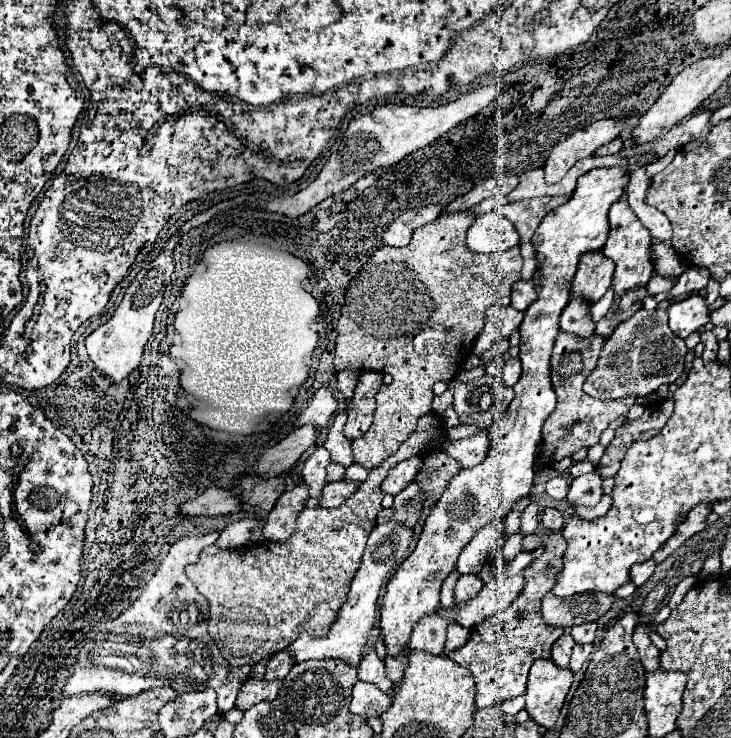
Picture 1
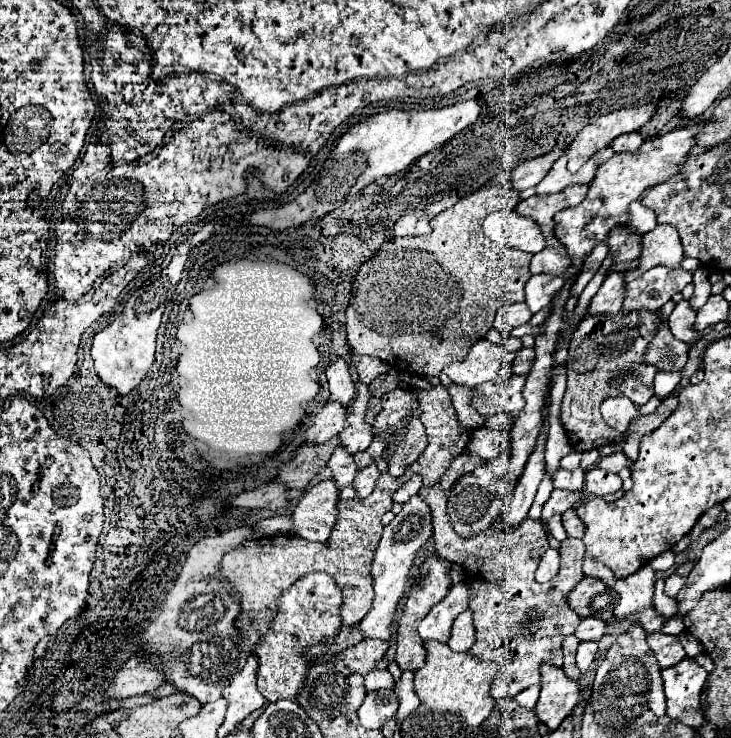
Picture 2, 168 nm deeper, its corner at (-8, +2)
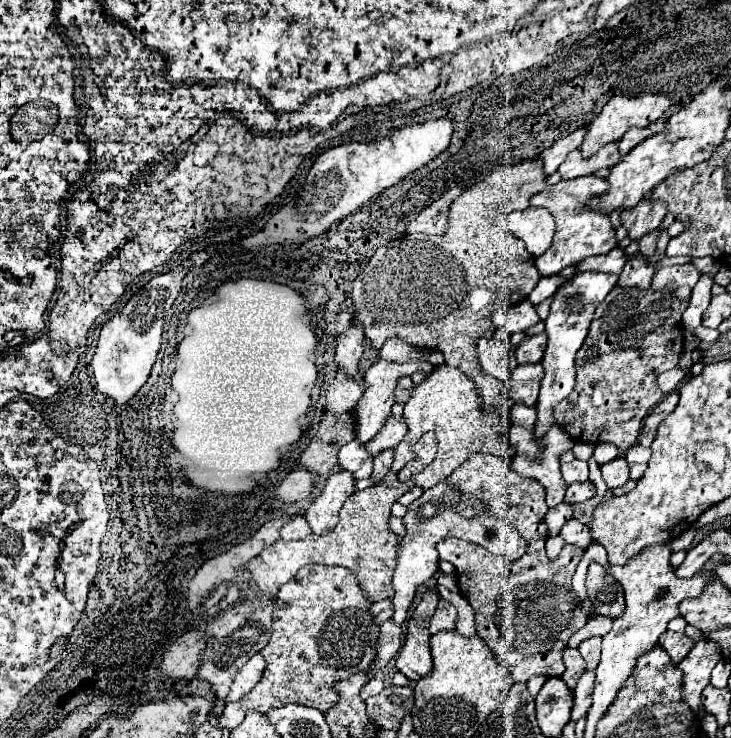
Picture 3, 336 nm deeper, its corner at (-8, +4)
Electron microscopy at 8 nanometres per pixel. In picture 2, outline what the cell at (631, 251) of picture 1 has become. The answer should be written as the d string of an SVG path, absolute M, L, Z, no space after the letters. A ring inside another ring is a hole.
M635 201L631 205L631 211L629 211L629 227L631 231L635 233L647 233L651 229L655 229L655 215L651 215L639 201Z

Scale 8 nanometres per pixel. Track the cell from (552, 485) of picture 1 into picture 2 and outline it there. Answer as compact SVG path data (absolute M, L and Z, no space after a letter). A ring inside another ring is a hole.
M577 467L575 471L567 471L567 469L557 469L553 473L553 485L559 489L571 489L571 491L579 491L585 485L585 471L581 467Z

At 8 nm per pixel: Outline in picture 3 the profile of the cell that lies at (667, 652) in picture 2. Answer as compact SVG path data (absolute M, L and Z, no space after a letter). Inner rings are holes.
M667 631L659 637L659 645L669 653L671 657L671 663L679 663L689 651L691 647L695 645L693 639L689 639L687 635L683 633L673 633L673 631Z

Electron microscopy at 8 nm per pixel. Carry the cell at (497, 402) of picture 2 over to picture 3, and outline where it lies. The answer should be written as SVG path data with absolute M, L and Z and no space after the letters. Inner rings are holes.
M539 363L537 365L519 365L515 369L515 377L507 385L507 395L515 403L533 407L537 403L541 379L543 379L543 367Z

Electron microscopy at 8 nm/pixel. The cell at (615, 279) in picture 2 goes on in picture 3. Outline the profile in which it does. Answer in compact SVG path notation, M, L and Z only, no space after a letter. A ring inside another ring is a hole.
M633 259L627 261L623 271L619 273L619 287L635 287L635 289L649 289L651 285L651 277L653 277L655 269L653 265L649 265L645 259Z

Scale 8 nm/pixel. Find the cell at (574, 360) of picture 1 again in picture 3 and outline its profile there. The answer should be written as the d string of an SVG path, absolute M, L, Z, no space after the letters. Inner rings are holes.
M611 289L595 309L583 345L585 357L579 355L575 363L575 389L555 407L555 423L575 441L595 445L609 441L617 445L619 451L635 445L641 421L663 397L657 387L657 377L673 369L683 353L681 313L685 309L687 301L679 301L675 293L669 291Z

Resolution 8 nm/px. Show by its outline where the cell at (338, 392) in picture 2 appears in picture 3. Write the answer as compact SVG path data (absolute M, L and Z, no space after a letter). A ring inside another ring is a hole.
M353 323L343 335L341 335L341 343L335 349L335 363L337 367L343 367L347 371L347 375L357 375L357 363L359 357L363 353L361 345L363 345L363 327L359 323Z

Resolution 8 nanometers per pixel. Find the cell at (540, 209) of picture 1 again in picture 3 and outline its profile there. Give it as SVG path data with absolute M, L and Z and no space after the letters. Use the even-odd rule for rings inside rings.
M587 175L587 177L575 177L569 181L559 181L551 187L545 187L541 193L535 193L531 197L531 205L535 207L543 207L547 209L555 223L557 223L557 231L553 237L551 247L535 259L535 267L539 269L541 275L557 275L561 273L565 267L575 265L579 261L583 261L585 257L595 257L595 255L605 255L607 251L611 251L617 241L615 241L615 229L609 223L607 215L595 213L595 211L587 211L587 201L595 195L601 195L607 191L607 181L595 175Z

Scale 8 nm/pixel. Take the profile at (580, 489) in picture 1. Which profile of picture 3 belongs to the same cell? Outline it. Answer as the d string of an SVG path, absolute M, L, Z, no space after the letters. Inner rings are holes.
M617 457L609 463L603 463L601 465L601 473L603 473L603 479L607 483L609 489L615 489L615 487L621 487L627 483L629 479L629 465L625 463L623 457Z

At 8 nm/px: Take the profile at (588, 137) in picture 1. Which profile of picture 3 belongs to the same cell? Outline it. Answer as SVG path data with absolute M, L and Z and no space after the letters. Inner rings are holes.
M641 95L641 97L613 97L603 109L601 113L591 121L591 125L587 127L587 135L583 139L583 145L579 147L579 151L583 153L583 157L591 157L595 155L603 145L611 143L611 141L619 141L623 137L623 133L629 127L647 127L649 123L657 121L671 105L671 99L667 99L665 95Z

